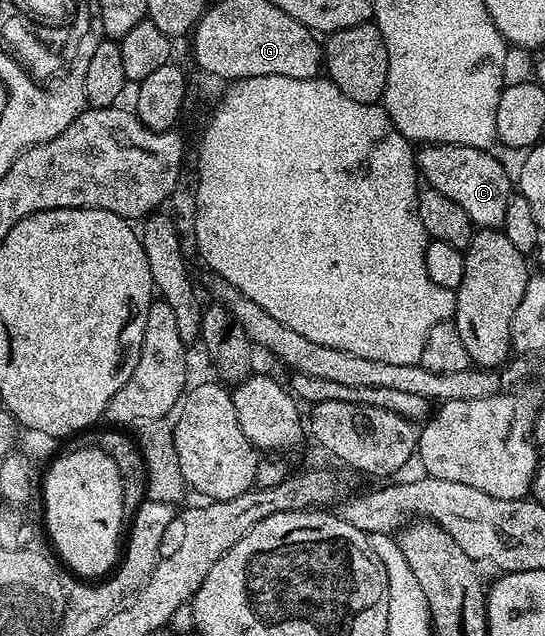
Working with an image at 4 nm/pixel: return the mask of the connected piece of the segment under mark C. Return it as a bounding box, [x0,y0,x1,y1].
[417,144,513,229]

